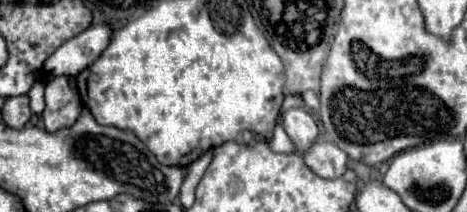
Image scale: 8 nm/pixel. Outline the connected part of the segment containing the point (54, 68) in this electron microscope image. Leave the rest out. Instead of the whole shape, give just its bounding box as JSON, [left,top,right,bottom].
[45,23,113,75]

